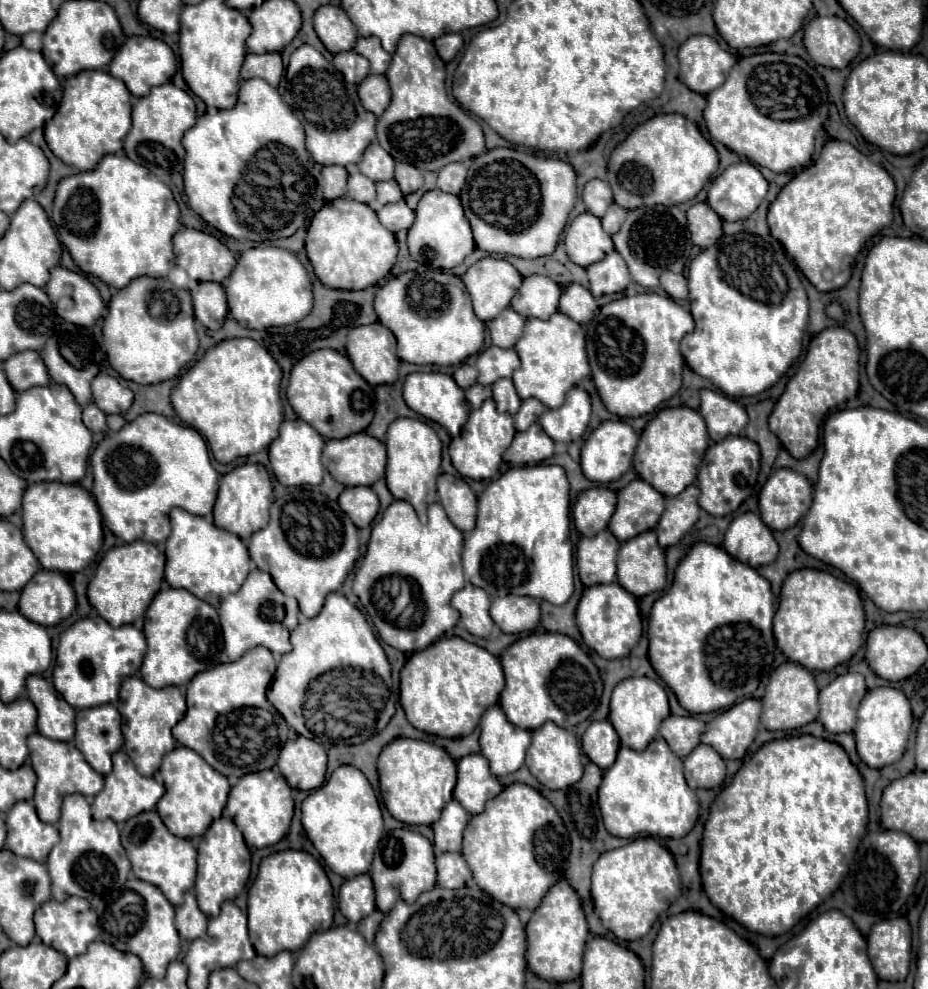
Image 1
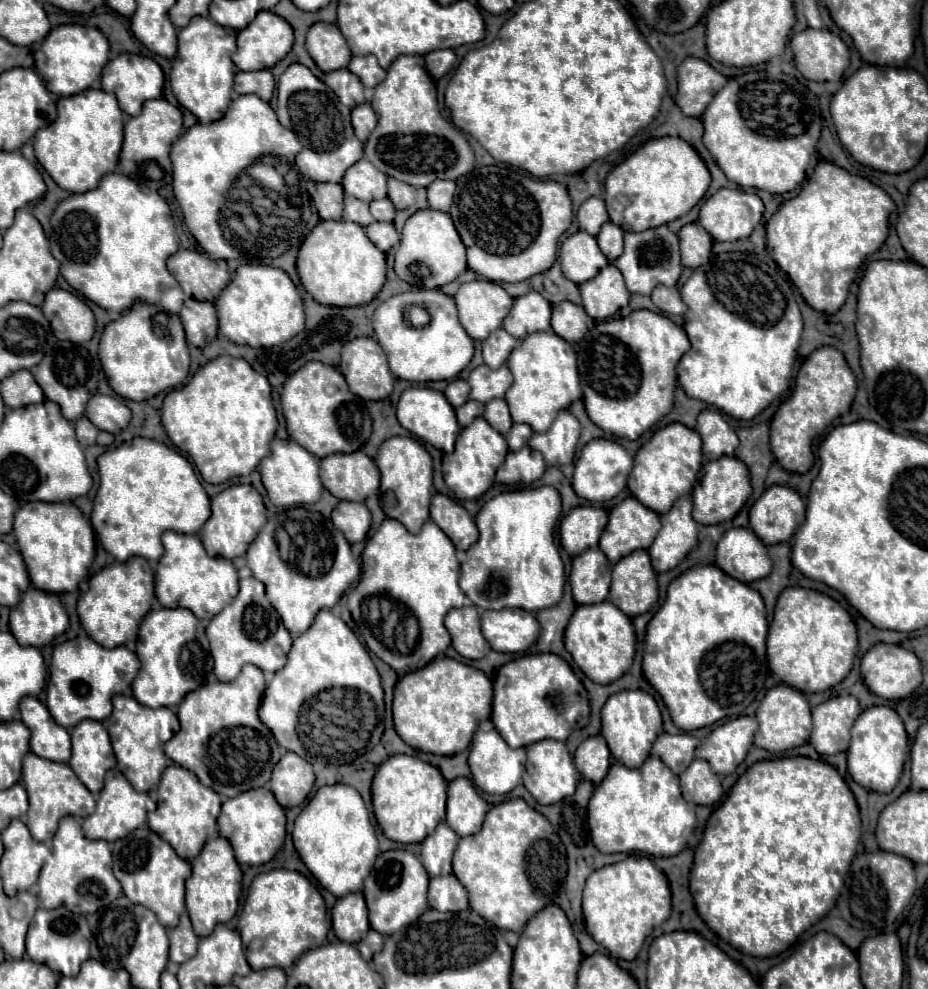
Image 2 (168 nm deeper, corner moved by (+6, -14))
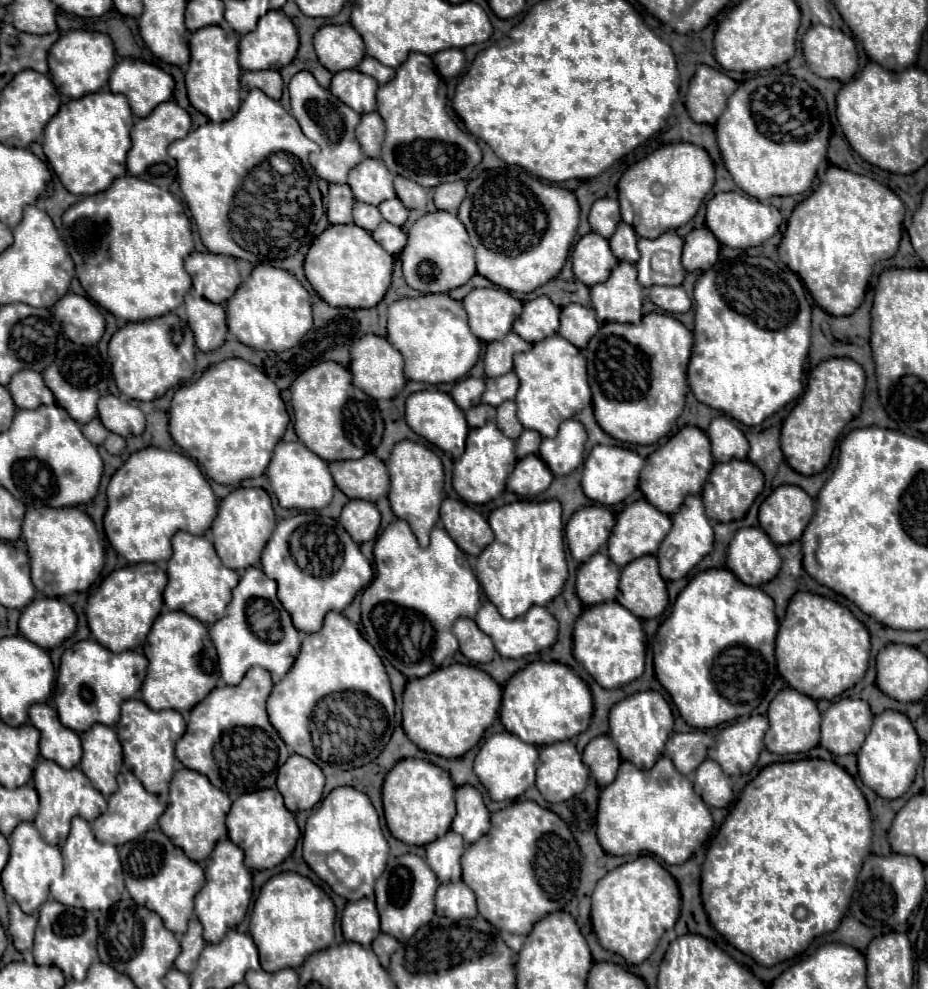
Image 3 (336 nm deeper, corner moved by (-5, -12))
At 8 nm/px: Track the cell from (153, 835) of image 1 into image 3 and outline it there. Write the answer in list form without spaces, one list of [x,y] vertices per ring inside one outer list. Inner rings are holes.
[[[148,831],[138,839],[118,847],[118,851],[122,859],[126,889],[132,899],[158,913],[172,933],[186,933],[194,911],[192,899],[204,885],[202,867],[196,861],[190,861],[186,853],[182,853],[182,849],[178,849],[162,831]]]

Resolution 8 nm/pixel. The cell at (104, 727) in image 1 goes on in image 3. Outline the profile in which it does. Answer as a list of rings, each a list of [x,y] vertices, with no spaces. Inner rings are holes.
[[[94,725],[80,735],[82,739],[82,761],[80,769],[90,777],[92,785],[104,795],[116,791],[116,775],[122,769],[122,745],[108,725]]]

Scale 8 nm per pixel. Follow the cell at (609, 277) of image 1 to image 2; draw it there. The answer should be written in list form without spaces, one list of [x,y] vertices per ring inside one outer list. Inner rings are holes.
[[[609,263],[595,279],[579,285],[583,307],[593,319],[609,319],[623,307],[627,307],[631,293],[623,283],[621,271]]]

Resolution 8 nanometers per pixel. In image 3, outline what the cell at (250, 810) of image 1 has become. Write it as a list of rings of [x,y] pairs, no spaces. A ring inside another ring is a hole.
[[[262,789],[258,793],[246,793],[232,803],[230,813],[226,815],[226,827],[230,839],[242,847],[246,855],[246,865],[250,869],[272,869],[282,863],[296,847],[300,829],[294,821],[294,815],[284,807],[282,795],[278,789]]]

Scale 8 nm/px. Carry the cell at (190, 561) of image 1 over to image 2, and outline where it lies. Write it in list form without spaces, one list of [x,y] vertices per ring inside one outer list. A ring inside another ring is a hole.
[[[165,531],[163,537],[163,559],[159,559],[155,573],[155,595],[157,601],[167,609],[185,607],[199,621],[209,621],[215,617],[229,601],[231,595],[239,589],[239,575],[233,563],[227,559],[211,559],[203,551],[203,543],[197,535],[179,535],[173,531]]]

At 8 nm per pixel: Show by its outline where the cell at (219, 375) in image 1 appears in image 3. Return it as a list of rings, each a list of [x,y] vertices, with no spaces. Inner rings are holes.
[[[226,359],[210,365],[198,381],[174,393],[170,407],[172,439],[204,467],[210,479],[222,485],[236,485],[242,479],[262,475],[288,421],[290,415],[280,389],[244,359]]]

